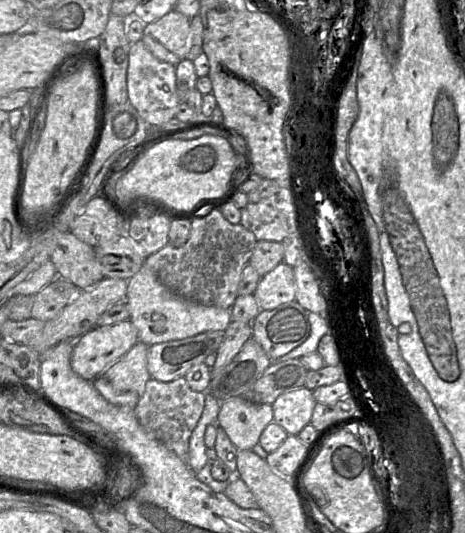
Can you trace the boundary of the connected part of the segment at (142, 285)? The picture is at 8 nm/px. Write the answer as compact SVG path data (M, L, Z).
M145 266L128 280L125 301L130 312L129 320L138 331L138 341L148 346L181 340L208 331L225 332L231 323L230 309L205 306L180 297L165 287Z

